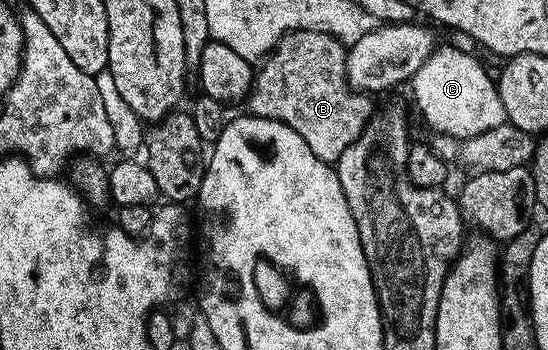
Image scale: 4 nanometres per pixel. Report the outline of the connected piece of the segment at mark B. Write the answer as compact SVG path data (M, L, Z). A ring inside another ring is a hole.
M291 30L289 33L281 37L281 41L278 42L277 47L273 50L273 53L268 55L264 59L261 70L260 68L256 71L253 79L253 86L247 96L247 103L249 102L248 110L256 118L267 118L273 119L276 122L283 122L287 124L289 128L294 128L295 132L298 132L299 136L303 137L306 141L308 148L315 155L323 159L324 162L335 164L339 158L346 150L346 148L354 142L355 139L364 130L364 125L372 117L373 108L371 108L370 98L366 93L362 91L355 91L351 89L349 82L346 80L345 74L345 56L347 50L346 47L339 41L338 38L331 37L330 34L324 34L323 32L315 32L314 30Z

